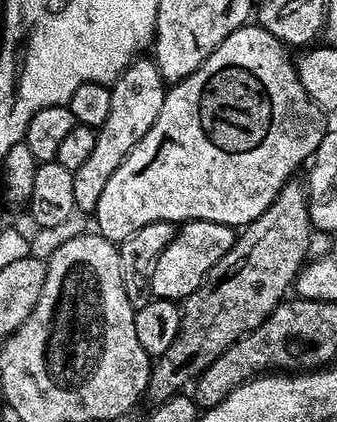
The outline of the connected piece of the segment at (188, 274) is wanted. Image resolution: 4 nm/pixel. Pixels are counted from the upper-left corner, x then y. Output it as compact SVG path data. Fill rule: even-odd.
M207 220L185 221L175 231L172 242L164 246L160 258L156 258L156 270L152 270L150 279L151 297L175 302L185 300L198 289L200 282L204 282L208 270L212 270L212 266L216 266L216 262L220 262L228 250L232 250L235 239L235 229L229 224Z

